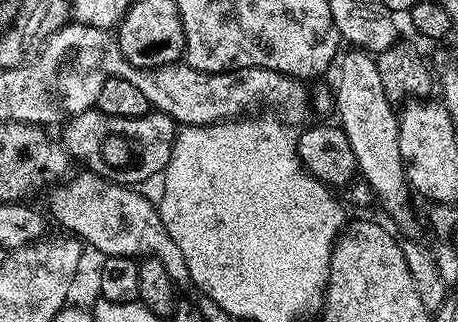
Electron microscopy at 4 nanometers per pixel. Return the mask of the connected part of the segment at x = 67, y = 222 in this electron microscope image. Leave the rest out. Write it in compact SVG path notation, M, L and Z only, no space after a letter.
M89 172L78 173L82 174L76 175L74 179L71 177L65 184L55 185L49 191L49 213L52 218L54 213L55 220L66 232L77 236L87 247L95 246L99 255L124 256L135 260L151 256L158 258L175 287L189 287L191 280L188 264L180 253L180 248L176 248L176 240L168 236L168 228L162 226L157 205L153 201L149 202L141 194L141 189L107 182Z

